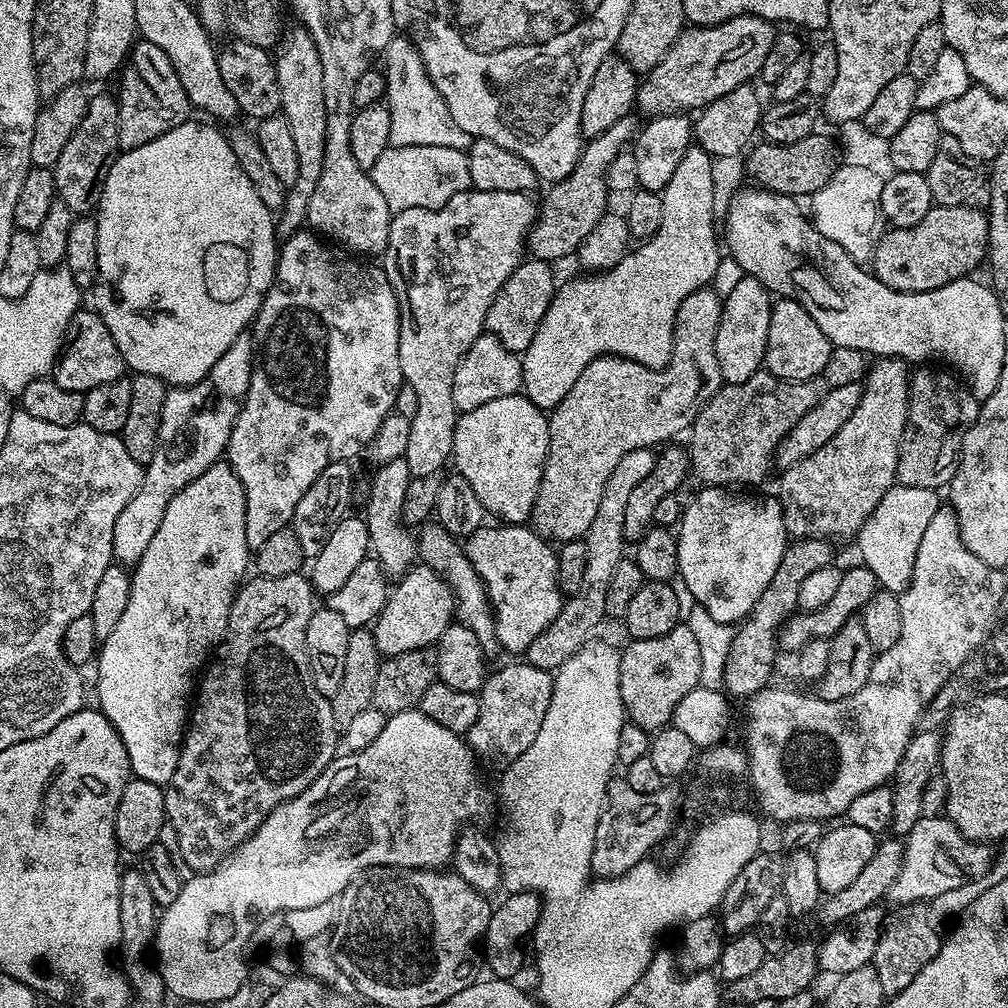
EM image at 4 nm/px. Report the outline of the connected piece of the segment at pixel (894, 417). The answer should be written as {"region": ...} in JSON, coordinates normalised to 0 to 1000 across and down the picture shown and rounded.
{"region":[[[873,355],[862,364],[855,380],[857,390],[851,407],[843,411],[839,423],[819,438],[808,450],[796,454],[788,462],[777,465],[772,495],[778,507],[778,521],[783,533],[792,536],[841,536],[849,534],[853,523],[863,514],[875,492],[890,479],[891,450],[895,431],[901,414],[901,378],[903,365],[898,358],[888,355]]]}

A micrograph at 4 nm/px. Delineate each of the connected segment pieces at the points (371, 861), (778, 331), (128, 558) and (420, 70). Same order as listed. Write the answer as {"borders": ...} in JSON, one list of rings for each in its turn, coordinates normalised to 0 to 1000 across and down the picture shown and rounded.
{"borders":[[[[415,704],[396,706],[385,711],[383,720],[379,720],[379,728],[375,728],[375,732],[371,732],[371,736],[363,740],[363,744],[334,749],[308,781],[300,784],[300,788],[275,800],[256,819],[254,826],[243,837],[237,837],[229,849],[222,852],[212,864],[199,865],[187,871],[190,873],[184,872],[180,876],[177,891],[173,891],[173,895],[166,897],[158,906],[155,919],[153,948],[163,971],[164,981],[170,987],[172,984],[179,992],[191,992],[194,996],[206,996],[206,998],[213,997],[214,993],[220,990],[228,990],[228,986],[232,986],[232,982],[236,982],[236,978],[240,978],[247,971],[246,952],[242,949],[242,943],[245,942],[246,937],[248,940],[248,934],[253,930],[256,910],[261,911],[273,905],[300,903],[302,900],[332,894],[341,886],[343,879],[347,879],[350,871],[365,861],[439,862],[447,854],[452,829],[456,826],[457,820],[465,815],[472,815],[468,813],[484,806],[484,786],[480,783],[472,762],[474,763],[474,755],[468,749],[468,743],[465,742],[463,733],[457,727],[442,724],[442,720],[435,720],[431,712],[423,712],[423,708]]],[[[777,296],[771,297],[767,301],[764,312],[764,331],[758,352],[758,365],[761,368],[777,377],[803,377],[816,370],[819,355],[823,355],[826,344],[827,342],[819,335],[819,331],[815,331],[815,327],[812,327],[812,319],[808,319],[808,315],[804,315],[804,312],[800,312],[800,308],[795,302]]],[[[245,332],[235,335],[228,347],[212,359],[204,375],[194,381],[172,384],[165,391],[153,454],[143,465],[137,490],[125,498],[121,510],[117,510],[117,518],[113,518],[111,555],[114,559],[134,562],[141,550],[145,550],[145,542],[149,542],[153,535],[161,519],[161,510],[165,510],[165,502],[169,502],[169,494],[173,494],[177,486],[188,482],[188,478],[204,466],[215,463],[217,456],[214,455],[223,451],[238,402],[242,400],[248,383],[252,341],[246,336]]],[[[390,36],[379,53],[379,70],[385,82],[383,102],[387,109],[388,146],[446,145],[463,149],[468,144],[470,136],[450,121],[438,93],[435,93],[431,81],[427,81],[427,73],[423,73],[423,65],[415,50],[404,36]]]]}

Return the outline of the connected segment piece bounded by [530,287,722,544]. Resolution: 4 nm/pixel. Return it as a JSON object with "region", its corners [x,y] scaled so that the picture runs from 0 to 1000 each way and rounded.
{"region":[[[705,285],[694,286],[687,290],[673,308],[667,357],[661,364],[642,365],[616,353],[594,353],[581,363],[581,367],[577,367],[577,371],[573,371],[573,379],[569,379],[565,391],[562,391],[562,395],[558,395],[544,413],[546,442],[538,478],[534,482],[534,494],[530,494],[526,517],[529,527],[556,540],[576,535],[589,516],[593,498],[597,498],[597,486],[601,486],[601,478],[605,470],[609,470],[609,462],[613,462],[625,446],[650,445],[651,440],[662,441],[666,433],[686,426],[696,403],[716,383],[712,351],[708,351],[708,335],[715,312],[716,295]]]}

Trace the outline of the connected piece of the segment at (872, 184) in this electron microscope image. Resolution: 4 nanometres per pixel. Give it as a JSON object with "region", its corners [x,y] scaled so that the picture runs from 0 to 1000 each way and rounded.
{"region":[[[837,161],[826,171],[819,185],[813,187],[804,195],[806,223],[819,236],[823,236],[823,240],[831,240],[831,244],[835,244],[835,248],[839,248],[839,252],[851,260],[864,259],[875,233],[873,201],[877,181],[878,178],[866,170]]]}

